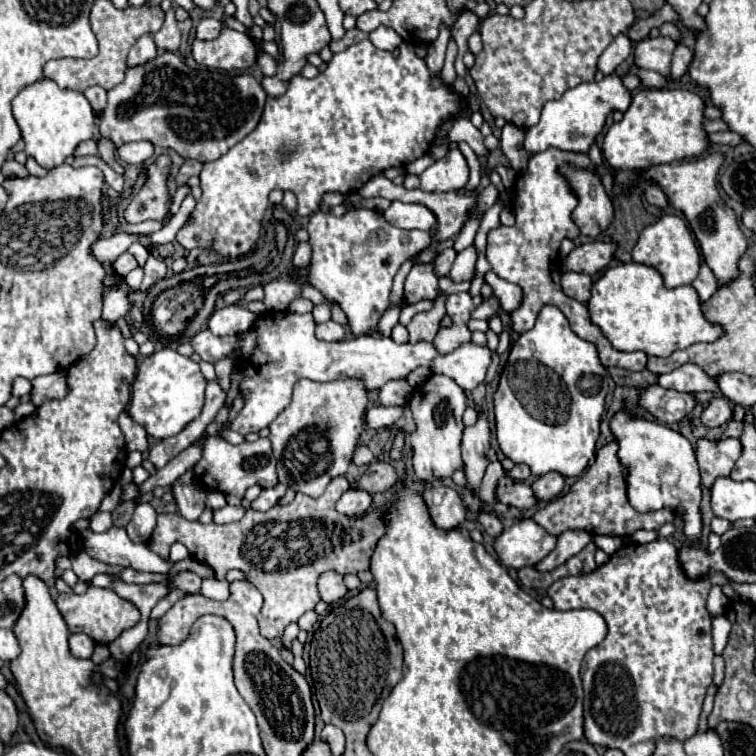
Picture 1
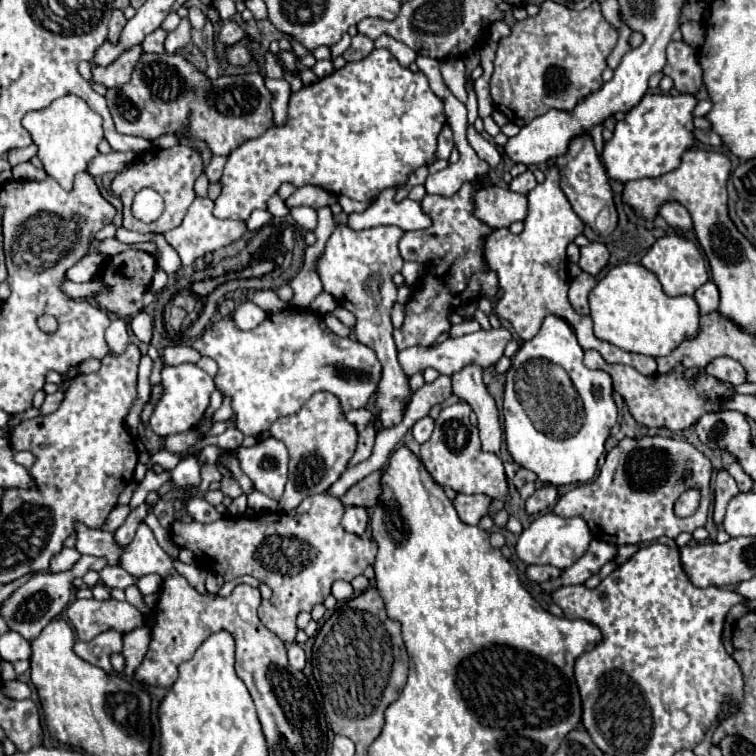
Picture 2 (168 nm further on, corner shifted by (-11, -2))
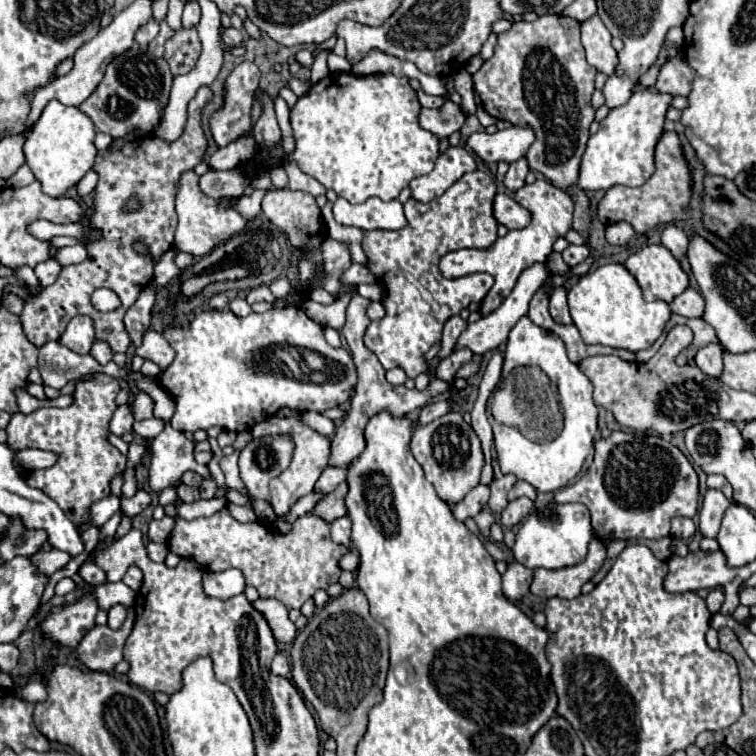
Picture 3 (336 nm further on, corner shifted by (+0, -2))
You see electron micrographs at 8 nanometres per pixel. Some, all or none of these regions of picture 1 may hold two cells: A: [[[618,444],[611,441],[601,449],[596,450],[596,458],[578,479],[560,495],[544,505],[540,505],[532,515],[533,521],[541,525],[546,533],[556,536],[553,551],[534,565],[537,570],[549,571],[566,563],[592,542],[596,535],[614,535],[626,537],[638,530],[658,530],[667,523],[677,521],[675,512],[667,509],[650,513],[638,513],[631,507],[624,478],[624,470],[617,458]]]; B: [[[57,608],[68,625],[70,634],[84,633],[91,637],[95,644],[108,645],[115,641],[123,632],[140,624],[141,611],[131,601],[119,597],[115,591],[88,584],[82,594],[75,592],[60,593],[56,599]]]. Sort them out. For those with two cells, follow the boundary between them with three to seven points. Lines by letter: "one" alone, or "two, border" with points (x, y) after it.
A: two, border (556, 536), (567, 528), (583, 528), (593, 536)
B: one

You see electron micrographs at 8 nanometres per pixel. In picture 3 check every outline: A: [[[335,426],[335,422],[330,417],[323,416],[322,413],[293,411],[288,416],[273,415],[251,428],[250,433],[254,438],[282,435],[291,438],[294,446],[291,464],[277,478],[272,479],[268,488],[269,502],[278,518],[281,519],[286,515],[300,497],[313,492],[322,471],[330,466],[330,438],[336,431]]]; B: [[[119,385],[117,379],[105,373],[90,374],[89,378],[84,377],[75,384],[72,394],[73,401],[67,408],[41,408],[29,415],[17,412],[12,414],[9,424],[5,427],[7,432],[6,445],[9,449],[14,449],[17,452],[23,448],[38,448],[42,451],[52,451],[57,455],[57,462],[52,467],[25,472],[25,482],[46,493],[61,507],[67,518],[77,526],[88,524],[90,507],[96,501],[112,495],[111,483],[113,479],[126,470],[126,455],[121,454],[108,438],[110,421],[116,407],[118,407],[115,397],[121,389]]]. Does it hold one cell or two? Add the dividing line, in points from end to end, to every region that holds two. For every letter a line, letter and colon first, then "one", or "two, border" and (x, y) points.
A: two, border (302, 412), (301, 417), (306, 424), (329, 438)
B: one

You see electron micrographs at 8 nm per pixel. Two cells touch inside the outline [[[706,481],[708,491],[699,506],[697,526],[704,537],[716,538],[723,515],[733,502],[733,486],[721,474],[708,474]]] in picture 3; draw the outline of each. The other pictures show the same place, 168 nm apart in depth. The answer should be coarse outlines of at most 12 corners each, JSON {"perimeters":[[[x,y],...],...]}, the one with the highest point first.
{"perimeters":[[[708,474],[707,487],[732,500],[733,486],[721,474]],[[708,488],[699,506],[700,533],[716,538],[733,500]]]}

